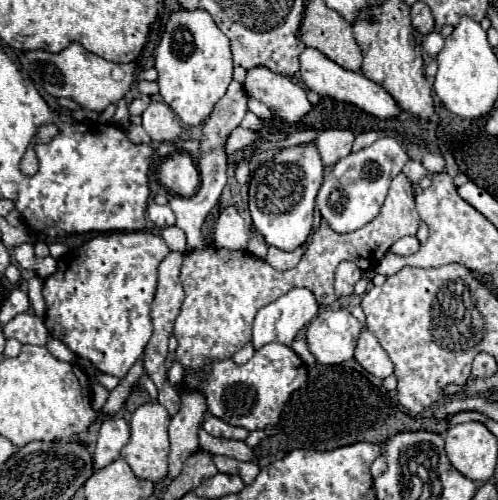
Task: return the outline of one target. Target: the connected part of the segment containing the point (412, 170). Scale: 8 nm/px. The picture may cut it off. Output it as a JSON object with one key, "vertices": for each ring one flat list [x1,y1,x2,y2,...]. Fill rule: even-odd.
{"vertices":[[410,160,410,162,404,166,404,170,402,170,402,172,408,176,408,180,410,180,410,182,418,182,420,178,430,176,430,174,428,174,428,170,426,170,420,162,414,162,414,160]]}

